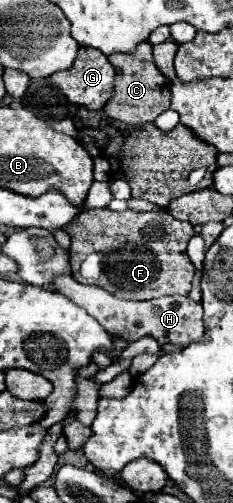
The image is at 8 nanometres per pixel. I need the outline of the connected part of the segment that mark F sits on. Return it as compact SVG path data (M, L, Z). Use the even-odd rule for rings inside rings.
M109 208L81 210L63 230L71 236L71 248L69 248L71 272L79 274L79 264L83 262L85 254L91 252L101 254L101 278L97 280L97 284L123 300L153 300L169 294L187 296L191 292L191 280L195 268L187 256L187 242L191 240L195 230L191 224L171 218L167 210L161 212L135 212L135 210L113 212Z

